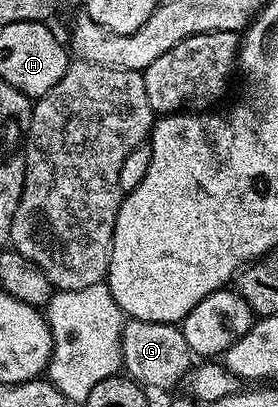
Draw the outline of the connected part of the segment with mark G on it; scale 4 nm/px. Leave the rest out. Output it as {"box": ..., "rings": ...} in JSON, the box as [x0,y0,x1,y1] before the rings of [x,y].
{"box":[121,320,193,391],"rings":[[[128,320],[121,335],[121,351],[126,376],[151,391],[173,388],[193,368],[191,348],[185,343],[185,335],[178,324]]]}

